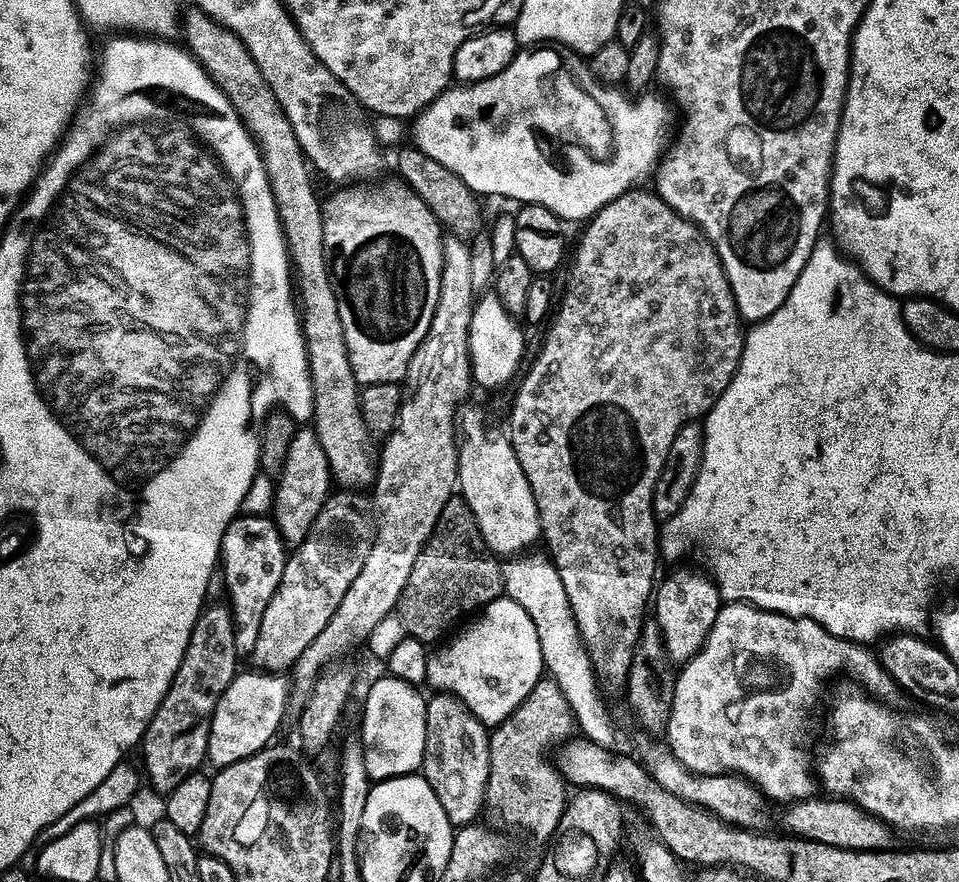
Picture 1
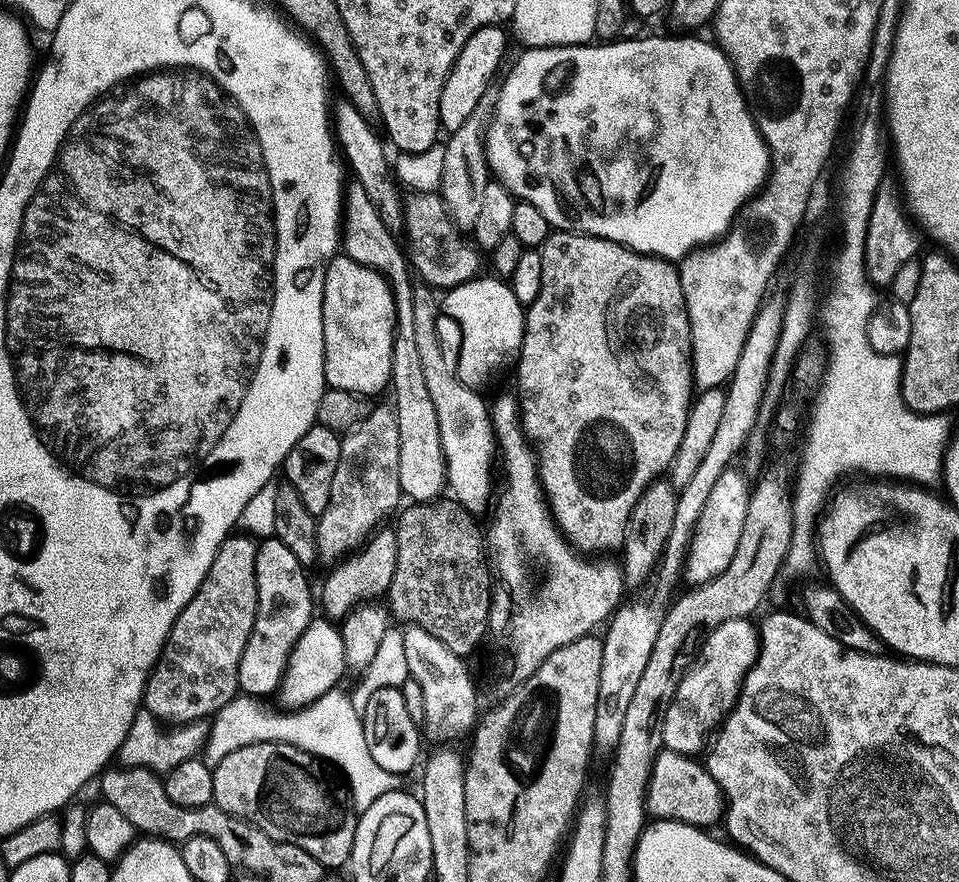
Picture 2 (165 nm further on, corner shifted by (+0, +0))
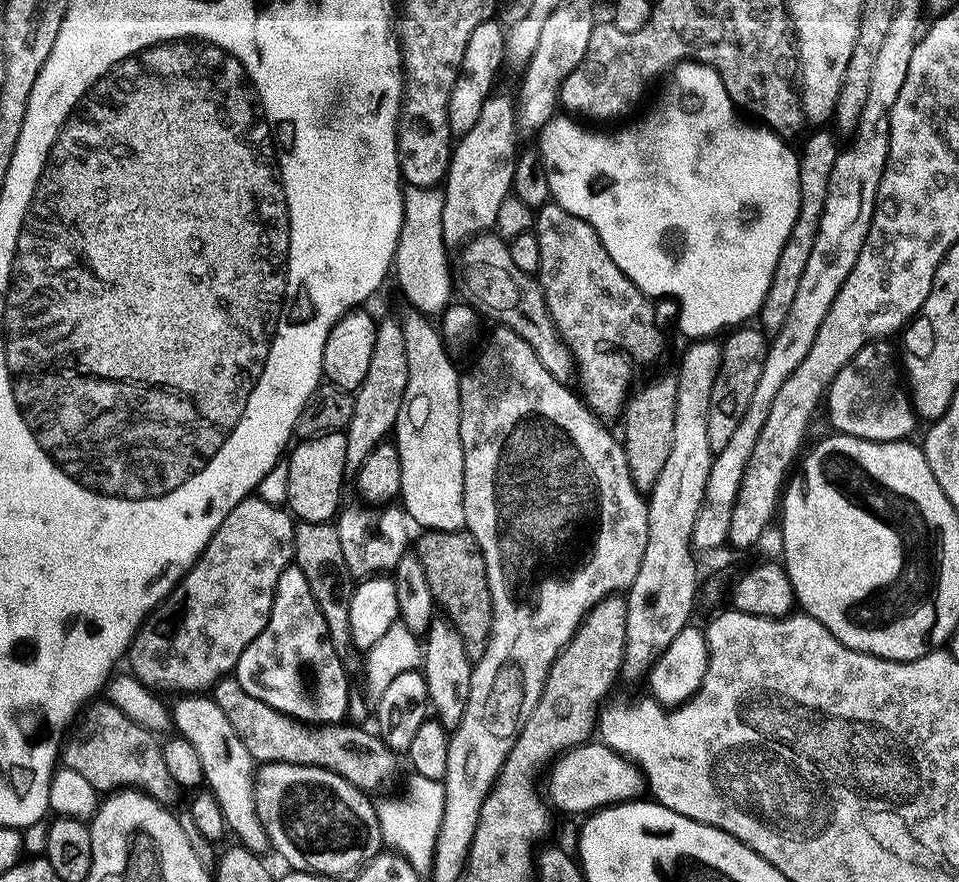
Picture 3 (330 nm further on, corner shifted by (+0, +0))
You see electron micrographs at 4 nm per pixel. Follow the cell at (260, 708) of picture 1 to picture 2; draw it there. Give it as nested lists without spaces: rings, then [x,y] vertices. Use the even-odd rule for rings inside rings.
[[[324,616],[314,618],[306,634],[298,642],[291,654],[288,670],[278,693],[283,709],[295,712],[313,705],[325,694],[337,689],[343,676],[347,675],[345,642],[341,629]]]

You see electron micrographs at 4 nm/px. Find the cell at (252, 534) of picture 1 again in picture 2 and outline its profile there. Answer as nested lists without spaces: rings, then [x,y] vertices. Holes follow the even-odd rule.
[[[265,539],[258,550],[258,618],[254,634],[246,642],[246,654],[238,670],[240,692],[257,698],[279,693],[288,670],[292,651],[306,634],[317,615],[318,604],[312,601],[312,588],[308,585],[305,565],[294,558],[294,553],[281,540]]]

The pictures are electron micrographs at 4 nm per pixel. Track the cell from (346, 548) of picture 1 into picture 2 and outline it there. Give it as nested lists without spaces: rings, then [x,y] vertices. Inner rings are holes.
[[[369,415],[362,423],[355,424],[349,432],[343,433],[340,442],[338,474],[334,474],[334,490],[330,494],[330,506],[326,510],[326,514],[322,514],[318,518],[319,559],[325,560],[328,566],[336,566],[345,558],[352,556],[385,523],[383,520],[392,511],[395,513],[401,507],[400,500],[402,501],[400,490],[400,425],[392,418],[384,421]]]

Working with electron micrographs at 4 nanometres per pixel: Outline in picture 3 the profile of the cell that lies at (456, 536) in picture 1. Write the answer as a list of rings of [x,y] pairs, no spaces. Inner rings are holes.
[[[467,530],[462,532],[425,531],[423,535],[421,540],[419,537],[414,552],[419,557],[422,566],[425,567],[426,578],[429,579],[429,586],[433,592],[435,603],[441,609],[444,607],[445,613],[443,612],[443,615],[455,625],[465,641],[471,642],[473,645],[476,643],[477,646],[483,645],[492,632],[492,595],[486,574],[486,558],[482,554],[478,542]]]

